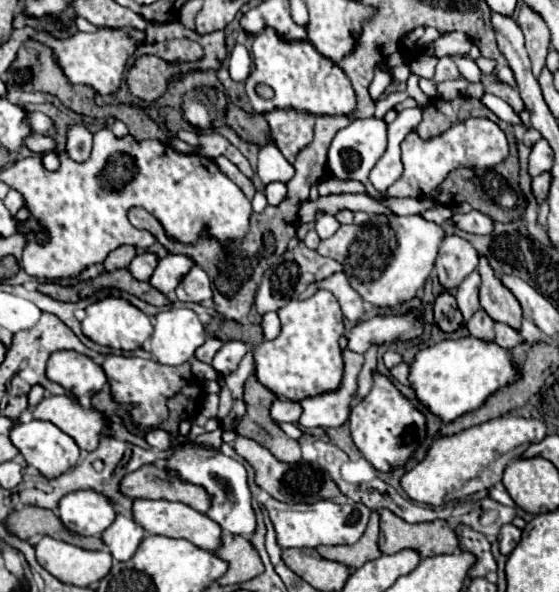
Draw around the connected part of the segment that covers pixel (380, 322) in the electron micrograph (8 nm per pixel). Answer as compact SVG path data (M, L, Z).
M417 309L415 313L373 317L369 321L361 321L347 333L347 349L355 353L365 353L371 345L389 345L395 339L415 339L421 335L423 324L413 323L413 317L419 319L421 315L423 309Z

